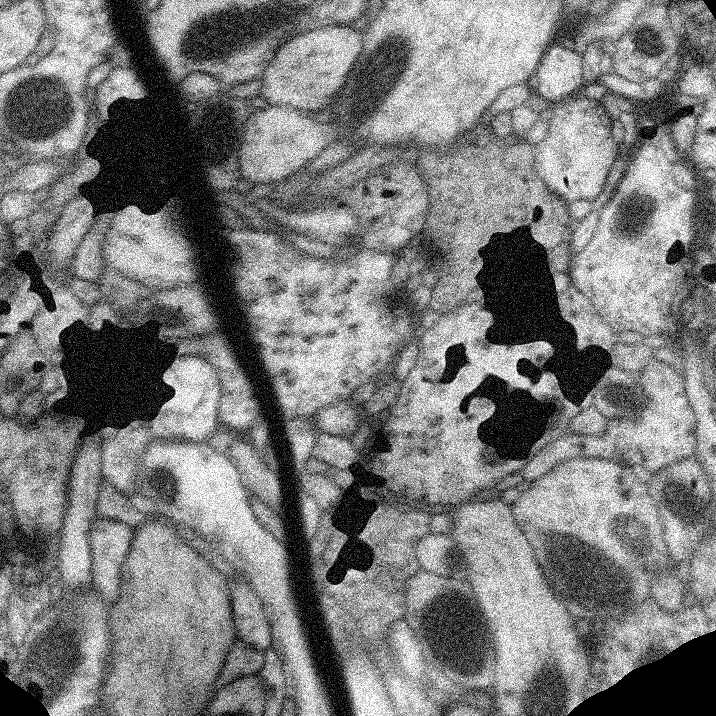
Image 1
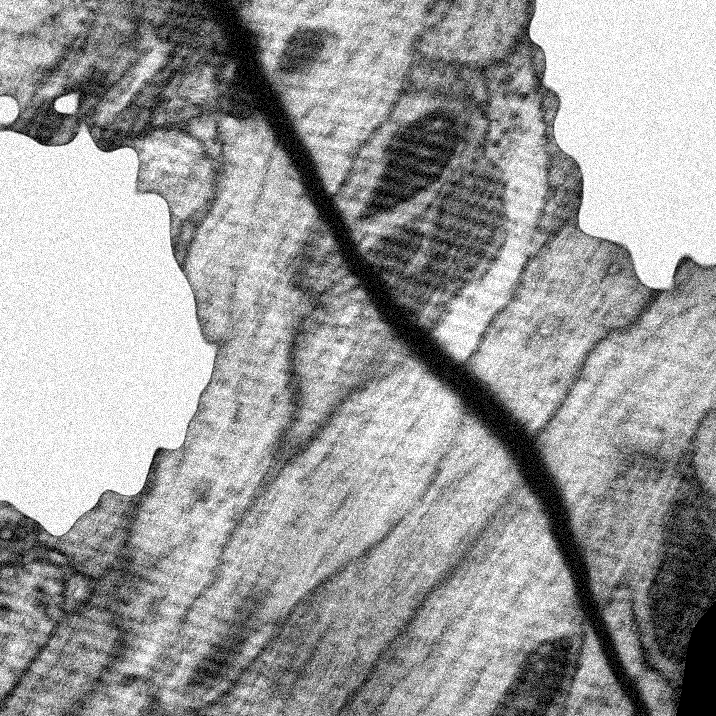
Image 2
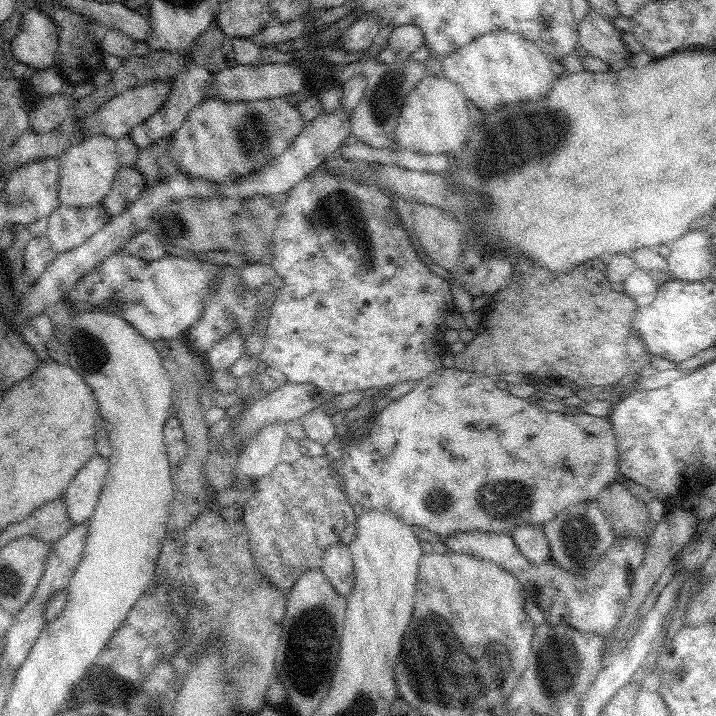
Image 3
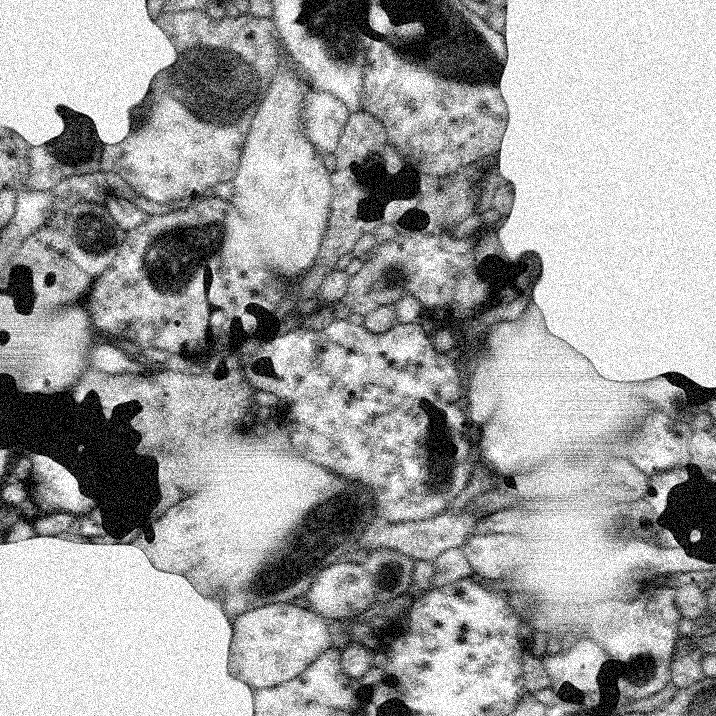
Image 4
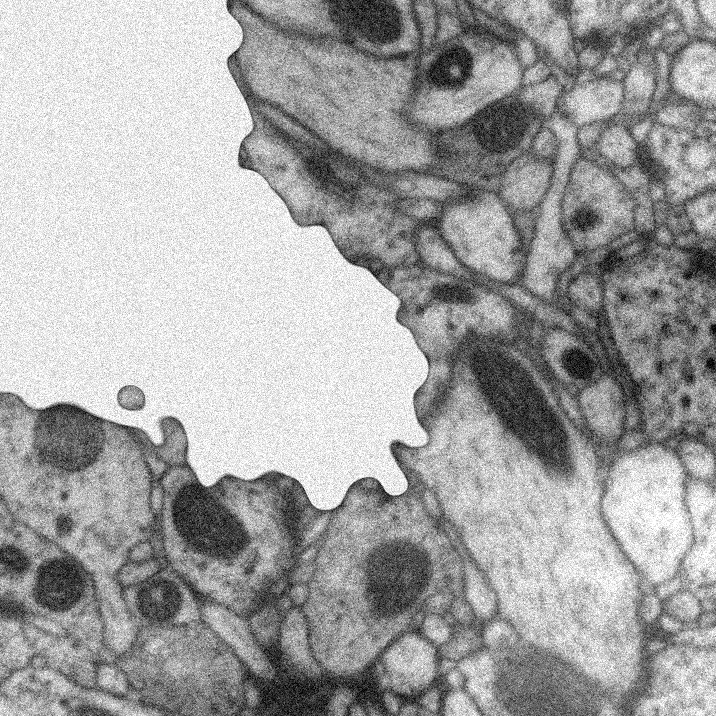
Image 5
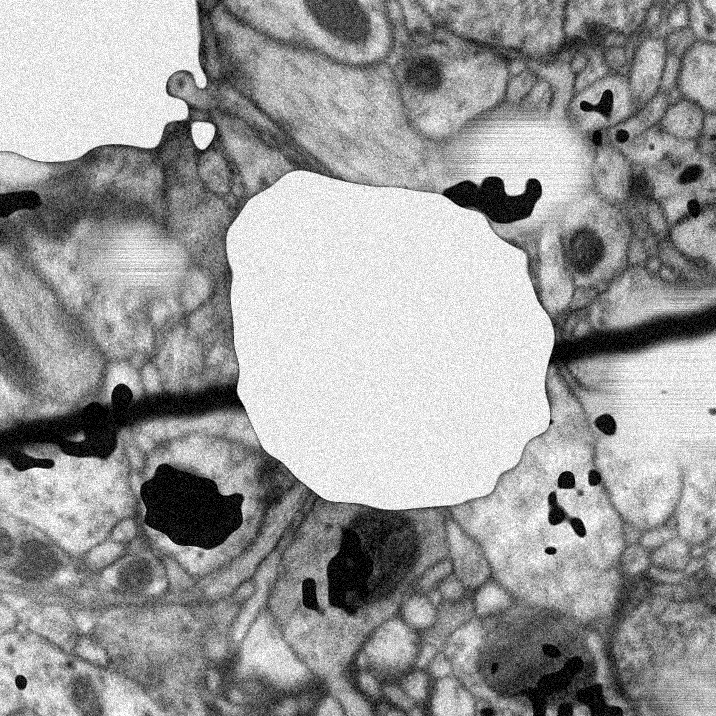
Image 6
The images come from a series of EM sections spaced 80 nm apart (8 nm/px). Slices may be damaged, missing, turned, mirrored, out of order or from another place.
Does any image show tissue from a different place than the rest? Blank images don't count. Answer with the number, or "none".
2

